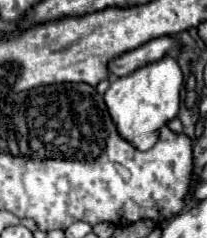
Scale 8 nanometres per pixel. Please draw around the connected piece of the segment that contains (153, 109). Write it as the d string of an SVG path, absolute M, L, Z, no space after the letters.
M165 55L155 63L147 63L147 67L139 67L139 71L133 71L127 77L115 79L105 93L105 103L121 137L141 151L151 149L159 137L159 129L179 113L181 87L183 73L177 59L171 55Z

